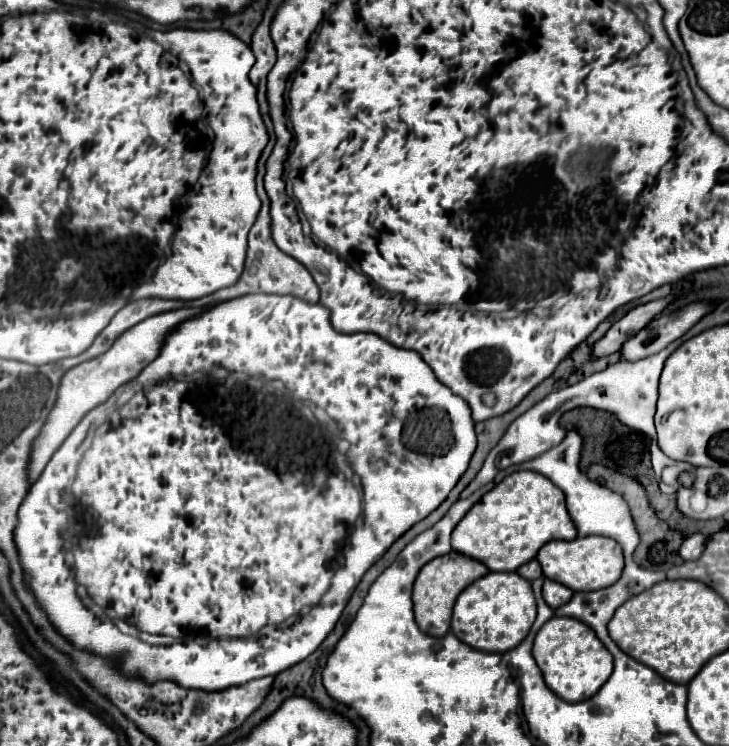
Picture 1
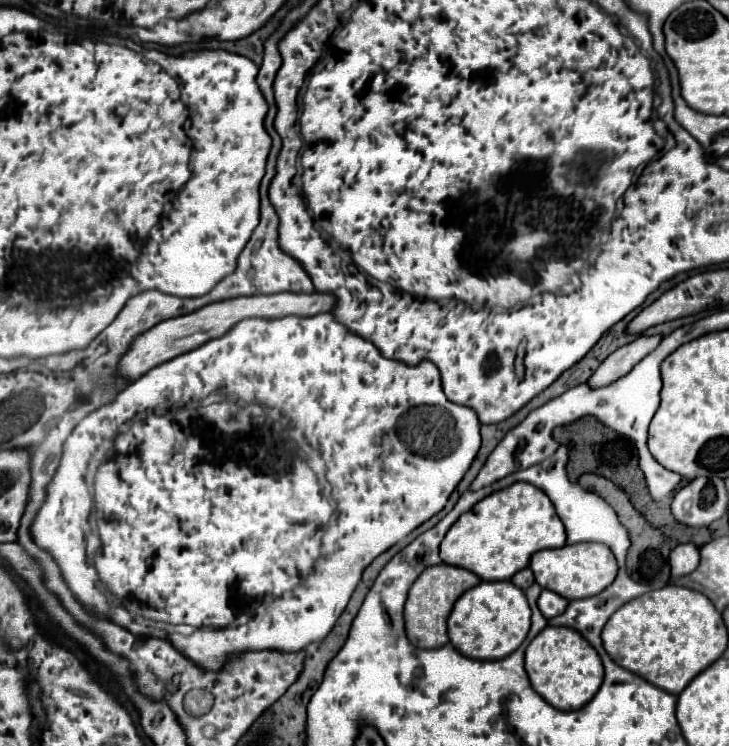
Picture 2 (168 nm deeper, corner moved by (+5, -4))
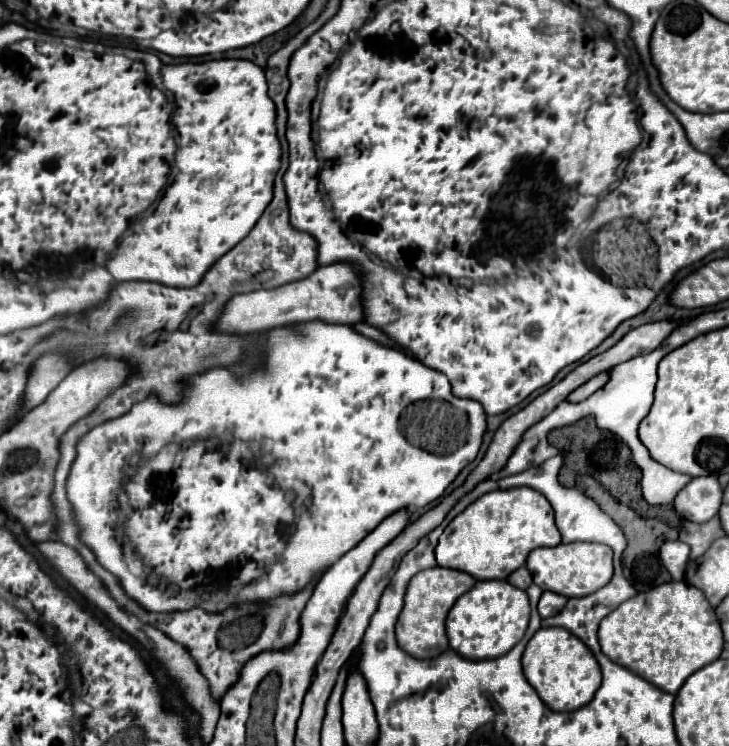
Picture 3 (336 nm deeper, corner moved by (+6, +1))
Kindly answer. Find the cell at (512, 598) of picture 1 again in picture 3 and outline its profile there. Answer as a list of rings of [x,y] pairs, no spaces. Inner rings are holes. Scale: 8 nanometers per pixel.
[[[482,580],[462,594],[446,618],[446,634],[450,648],[464,658],[486,660],[506,654],[522,640],[530,620],[530,602],[524,590],[506,584],[506,580]]]

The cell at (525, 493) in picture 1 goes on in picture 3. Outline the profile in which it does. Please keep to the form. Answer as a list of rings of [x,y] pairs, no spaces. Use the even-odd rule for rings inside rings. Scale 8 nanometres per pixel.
[[[532,488],[494,490],[472,502],[442,532],[436,546],[438,566],[468,572],[476,580],[506,580],[510,572],[524,566],[534,548],[560,544],[554,512],[548,500]]]

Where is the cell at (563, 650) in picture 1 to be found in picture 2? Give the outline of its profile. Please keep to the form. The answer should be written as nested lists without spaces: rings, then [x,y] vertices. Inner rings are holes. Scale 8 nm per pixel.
[[[547,625],[525,651],[525,671],[533,689],[555,709],[573,711],[587,705],[603,683],[603,665],[591,643],[571,627]]]

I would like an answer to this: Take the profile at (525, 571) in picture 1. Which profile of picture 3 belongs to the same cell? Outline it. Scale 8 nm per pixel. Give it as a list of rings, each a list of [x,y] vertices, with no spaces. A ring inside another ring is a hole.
[[[518,568],[516,572],[512,572],[510,576],[508,576],[508,582],[510,584],[514,584],[516,588],[522,588],[522,590],[526,590],[530,584],[532,584],[532,576],[530,576],[530,572],[528,572],[528,568]]]

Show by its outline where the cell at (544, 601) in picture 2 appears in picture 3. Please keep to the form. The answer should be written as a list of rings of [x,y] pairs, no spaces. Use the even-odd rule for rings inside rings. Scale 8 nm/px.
[[[544,592],[538,602],[538,612],[542,618],[548,618],[558,614],[564,608],[564,604],[566,604],[566,596],[560,596],[556,592]]]

